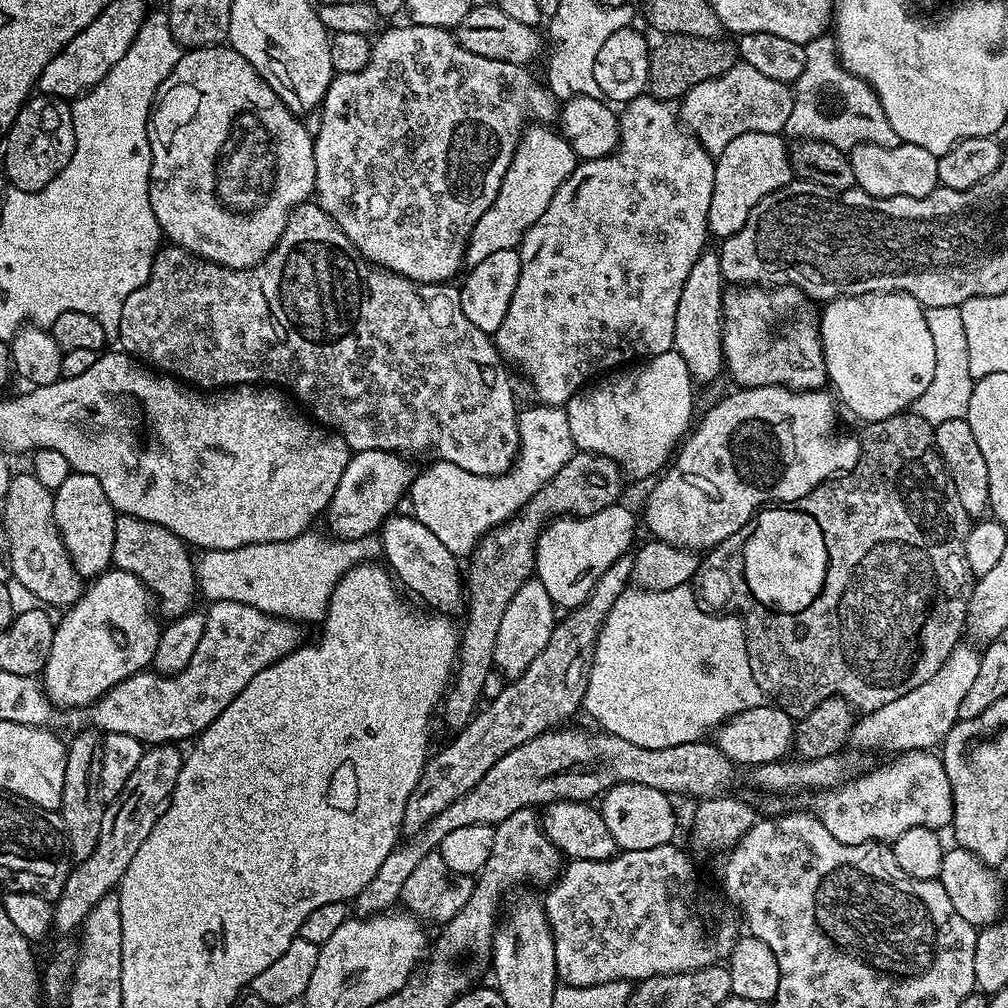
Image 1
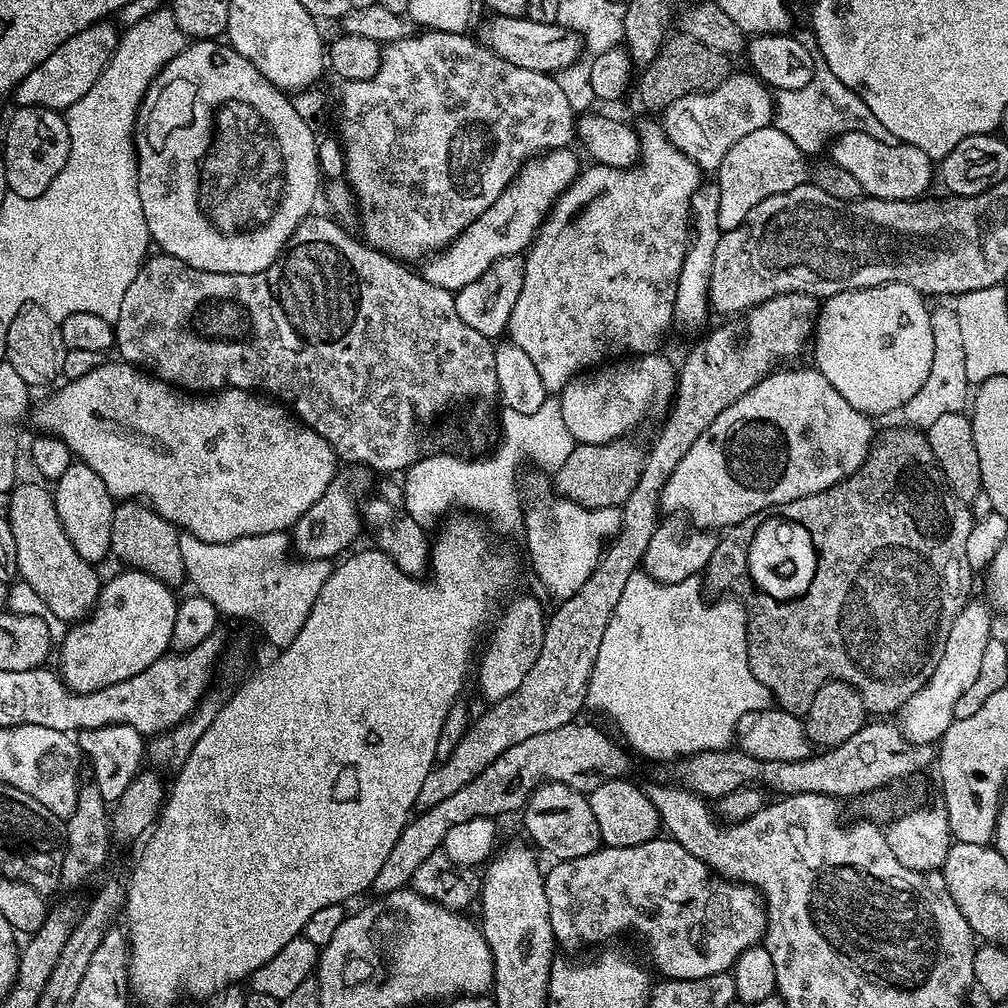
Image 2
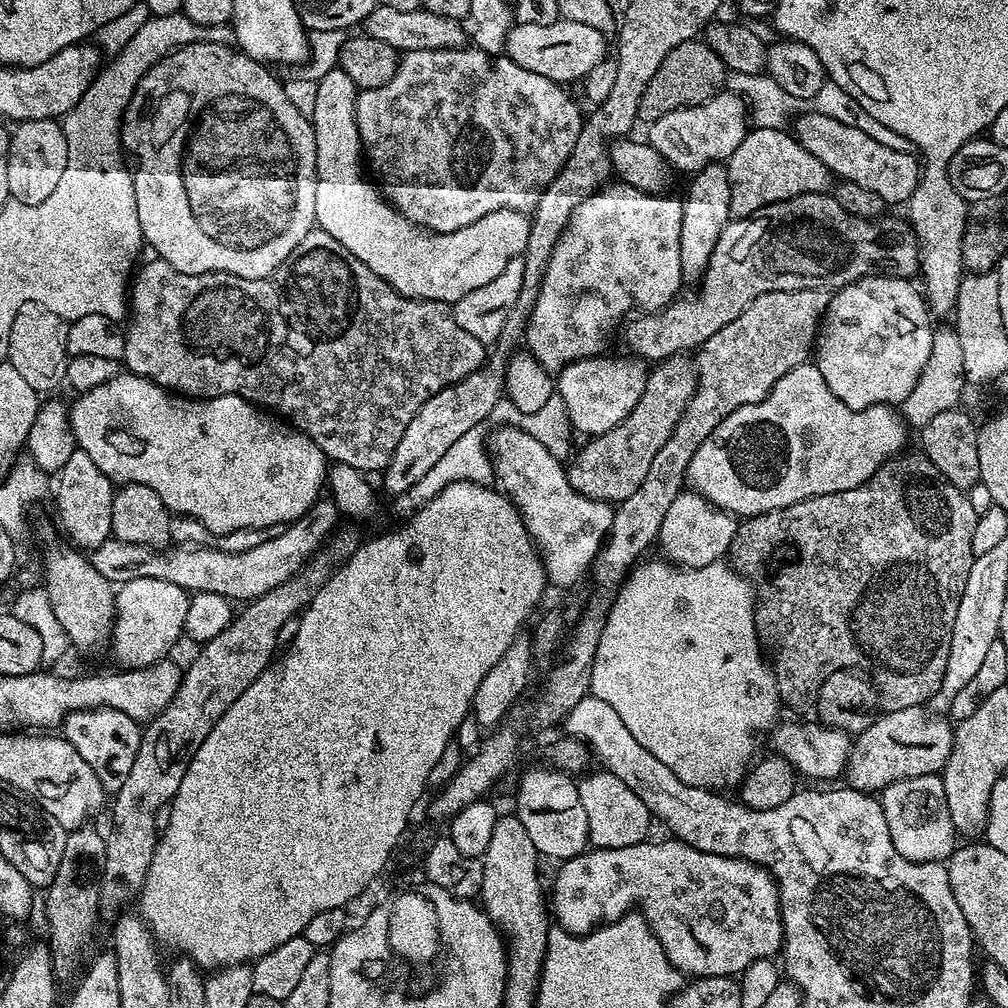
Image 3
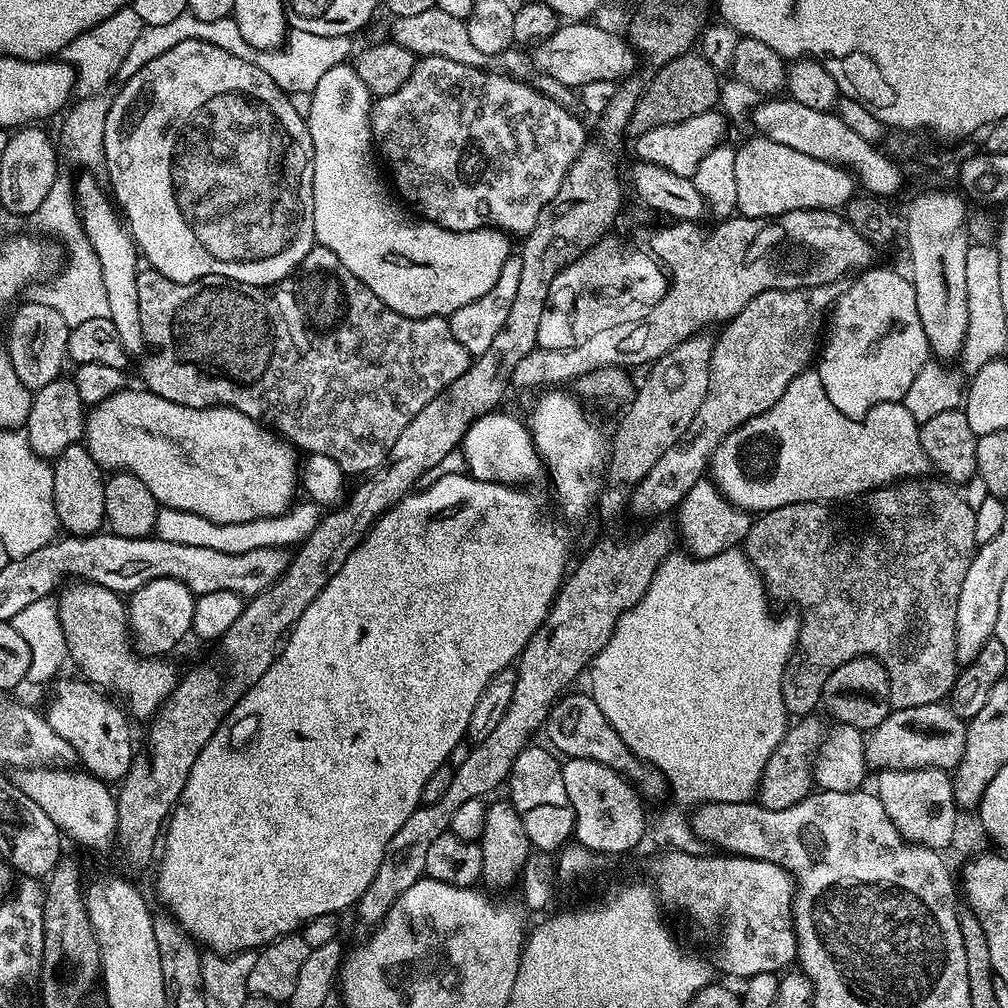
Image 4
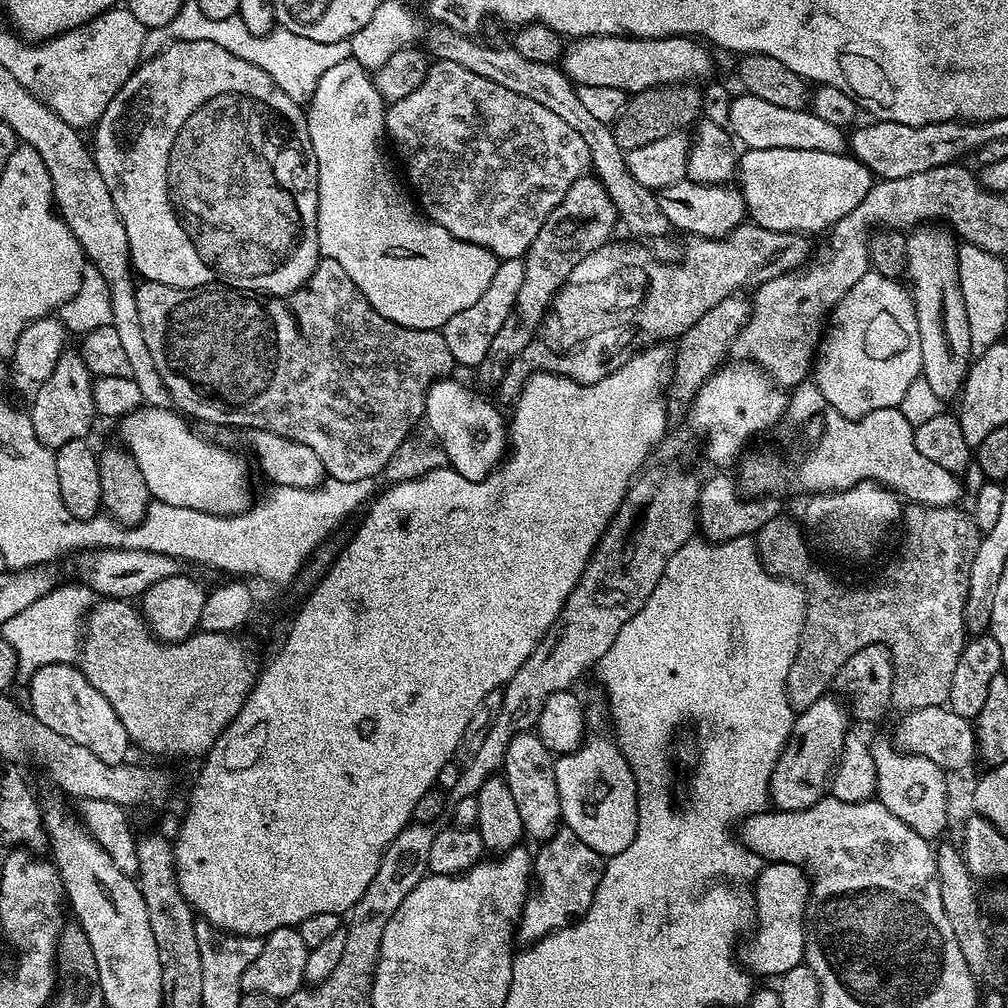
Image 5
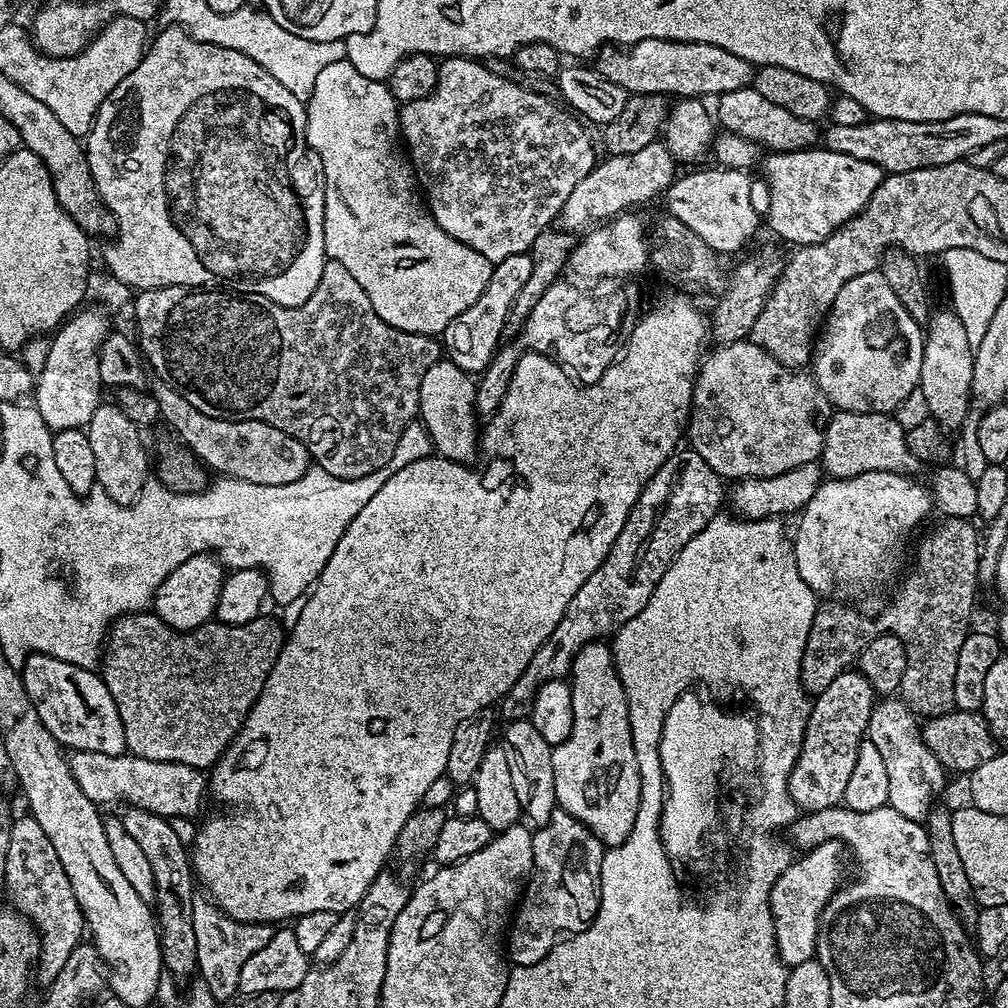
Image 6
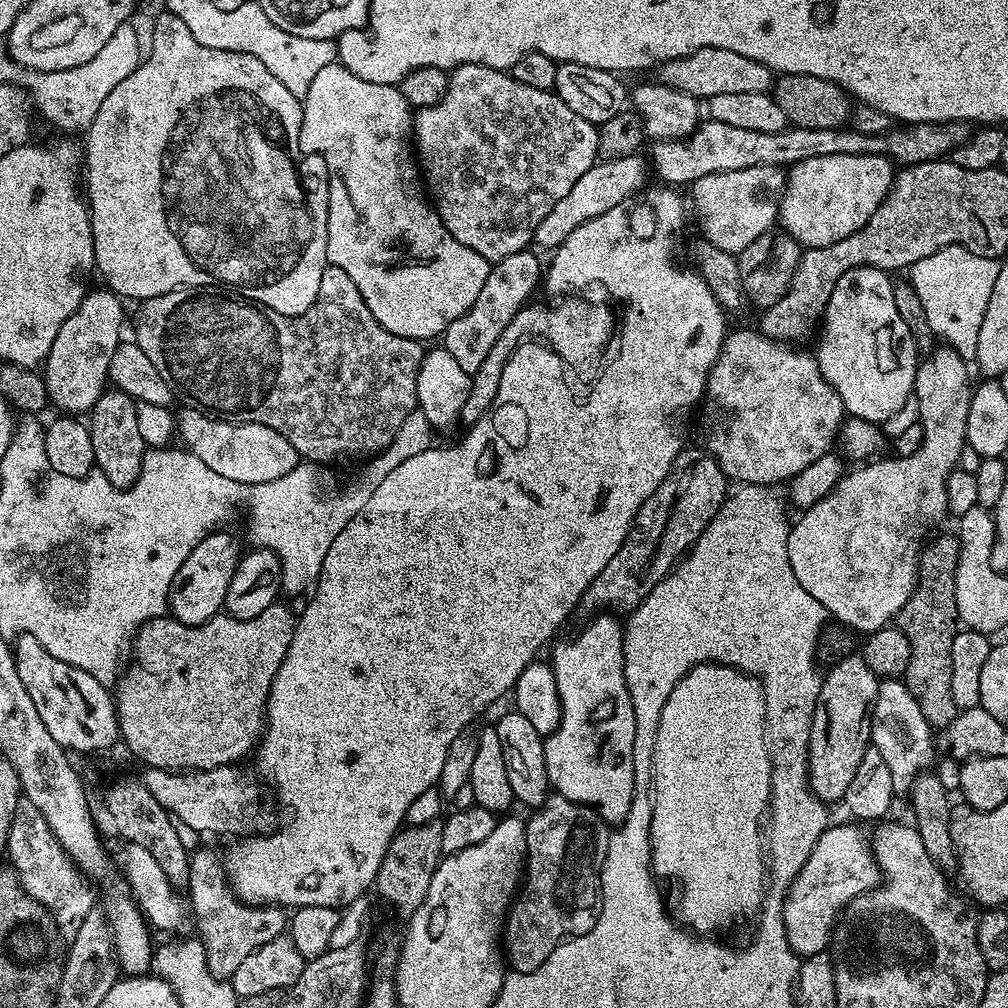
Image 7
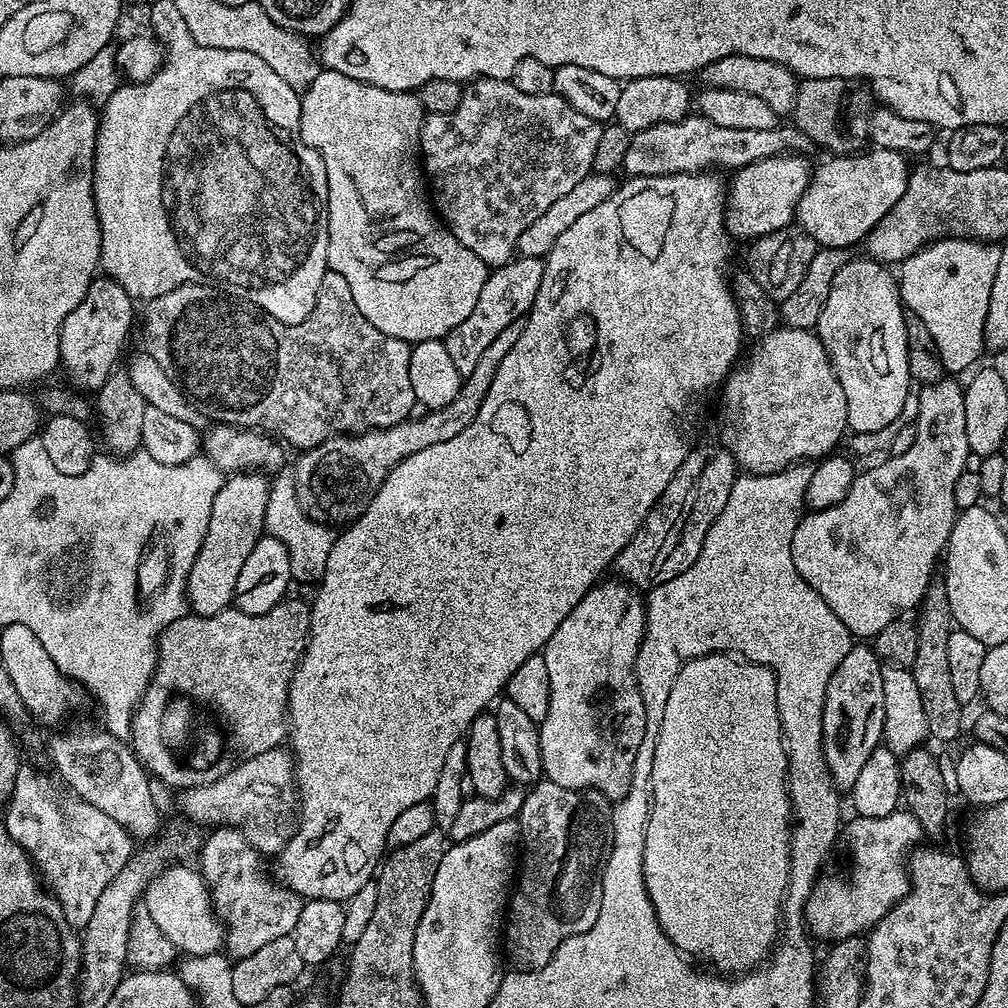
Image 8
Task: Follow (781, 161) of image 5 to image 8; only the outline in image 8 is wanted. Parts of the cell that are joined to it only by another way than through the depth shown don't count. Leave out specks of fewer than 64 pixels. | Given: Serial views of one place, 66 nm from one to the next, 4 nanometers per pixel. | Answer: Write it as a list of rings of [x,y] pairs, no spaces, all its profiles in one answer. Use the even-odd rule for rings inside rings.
[[[869,147],[856,155],[836,154],[828,159],[832,160],[824,160],[817,168],[815,165],[811,169],[808,185],[796,207],[795,223],[803,228],[806,234],[810,234],[810,238],[814,238],[814,242],[820,248],[848,250],[851,249],[851,244],[856,244],[859,240],[861,243],[868,237],[870,230],[874,230],[874,226],[878,226],[878,222],[886,218],[894,202],[898,202],[898,198],[906,194],[910,164],[903,152],[874,147]]]

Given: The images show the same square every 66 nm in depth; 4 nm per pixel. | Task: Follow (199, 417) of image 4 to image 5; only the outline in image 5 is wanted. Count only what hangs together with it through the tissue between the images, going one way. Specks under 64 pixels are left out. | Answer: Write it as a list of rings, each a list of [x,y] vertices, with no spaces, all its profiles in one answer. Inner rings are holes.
[[[141,406],[133,410],[129,416],[123,417],[119,424],[119,443],[127,448],[129,454],[138,462],[138,468],[146,477],[146,486],[153,501],[161,500],[170,506],[186,506],[188,510],[202,510],[219,516],[236,516],[252,507],[254,495],[252,496],[252,488],[248,485],[247,462],[242,457],[227,452],[222,445],[203,440],[179,411],[171,407]]]

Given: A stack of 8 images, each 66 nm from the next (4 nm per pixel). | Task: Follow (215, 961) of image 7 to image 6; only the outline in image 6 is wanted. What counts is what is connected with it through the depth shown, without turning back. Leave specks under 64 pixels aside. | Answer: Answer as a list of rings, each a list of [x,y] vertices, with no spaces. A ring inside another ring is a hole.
[[[196,894],[192,897],[194,914],[194,942],[198,942],[196,966],[198,976],[210,994],[223,1002],[230,1001],[232,995],[240,992],[242,966],[248,959],[258,954],[266,942],[270,942],[274,928],[270,924],[247,924],[230,918],[207,895]]]

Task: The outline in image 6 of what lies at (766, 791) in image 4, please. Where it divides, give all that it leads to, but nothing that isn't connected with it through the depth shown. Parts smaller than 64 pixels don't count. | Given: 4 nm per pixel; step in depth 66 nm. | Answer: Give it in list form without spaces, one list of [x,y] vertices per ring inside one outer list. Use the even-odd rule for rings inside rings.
[[[859,670],[838,674],[838,678],[812,700],[802,750],[798,762],[794,762],[794,770],[790,770],[788,783],[790,798],[801,813],[835,808],[843,801],[850,774],[858,760],[858,746],[866,739],[872,705],[877,700],[872,683]]]

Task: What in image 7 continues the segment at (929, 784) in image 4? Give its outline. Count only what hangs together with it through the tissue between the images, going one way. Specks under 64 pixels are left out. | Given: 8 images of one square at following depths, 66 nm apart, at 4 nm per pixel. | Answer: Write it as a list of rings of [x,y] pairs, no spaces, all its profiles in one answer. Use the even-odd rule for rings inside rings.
[[[884,678],[880,681],[872,715],[871,747],[876,748],[882,758],[886,758],[886,767],[890,770],[890,778],[894,778],[894,790],[897,794],[911,793],[916,777],[933,767],[932,759],[938,753],[934,729],[926,722],[922,706],[918,706],[914,694],[910,694],[903,679]]]

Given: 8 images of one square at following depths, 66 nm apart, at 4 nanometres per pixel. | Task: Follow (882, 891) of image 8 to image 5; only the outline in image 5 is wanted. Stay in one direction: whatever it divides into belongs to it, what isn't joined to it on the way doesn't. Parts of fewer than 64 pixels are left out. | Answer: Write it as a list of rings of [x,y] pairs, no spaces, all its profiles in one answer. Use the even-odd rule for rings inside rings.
[[[769,863],[761,867],[760,875],[754,881],[754,895],[756,897],[756,923],[750,939],[753,944],[748,948],[748,964],[757,977],[773,976],[779,978],[785,976],[794,966],[805,963],[804,943],[808,937],[808,898],[810,895],[810,876],[803,868],[796,864]]]

